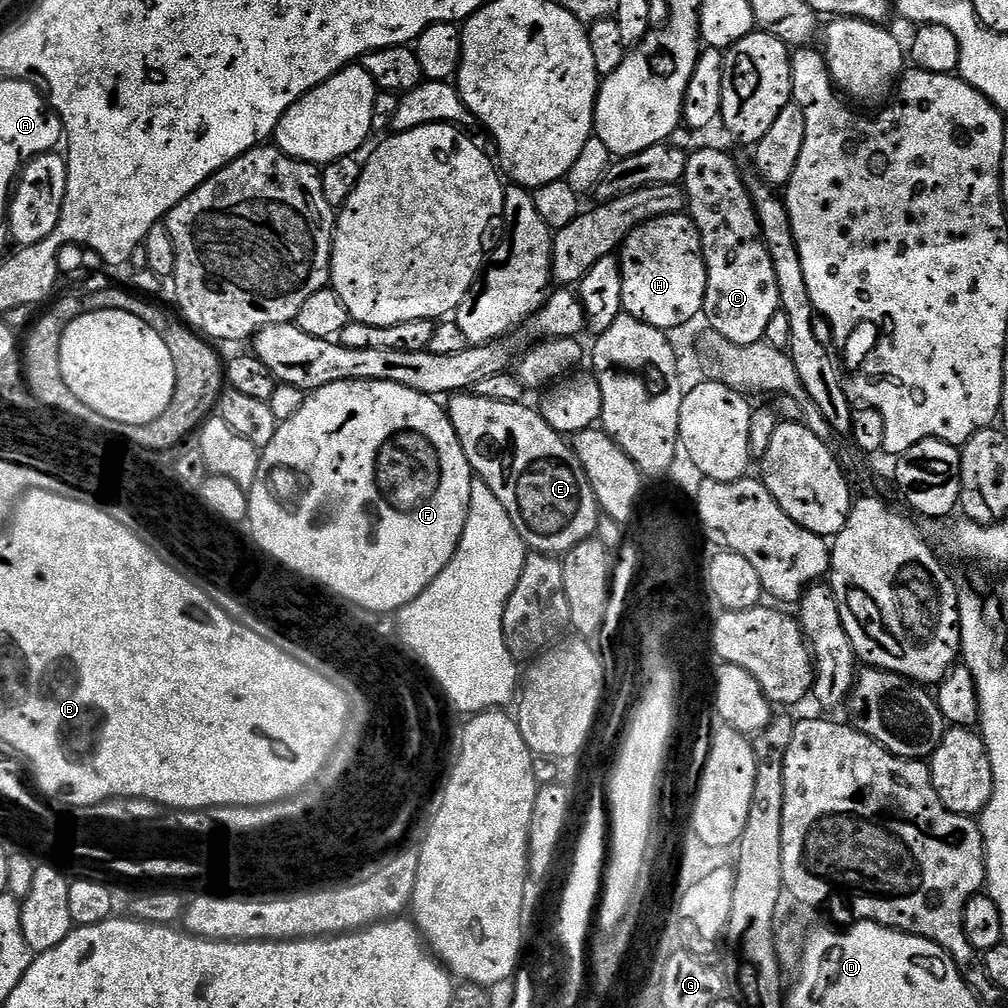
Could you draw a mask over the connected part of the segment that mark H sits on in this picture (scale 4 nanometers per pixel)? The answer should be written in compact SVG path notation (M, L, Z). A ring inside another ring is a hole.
M659 216L638 226L620 245L618 259L622 270L622 302L627 315L669 330L680 328L703 313L706 266L700 235L691 216Z

